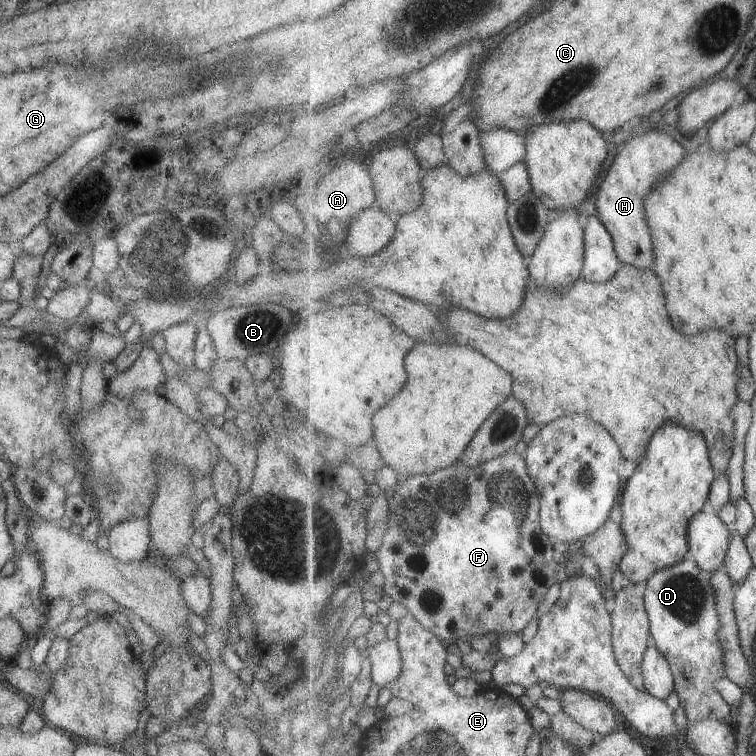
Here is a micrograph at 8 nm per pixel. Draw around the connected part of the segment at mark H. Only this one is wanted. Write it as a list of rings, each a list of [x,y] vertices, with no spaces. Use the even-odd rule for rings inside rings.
[[[651,130],[642,135],[619,138],[619,152],[609,167],[607,176],[595,191],[596,208],[604,225],[612,234],[616,253],[623,264],[656,272],[656,253],[652,241],[652,230],[646,217],[646,197],[661,180],[674,177],[675,166],[685,158],[685,148],[669,134]]]

